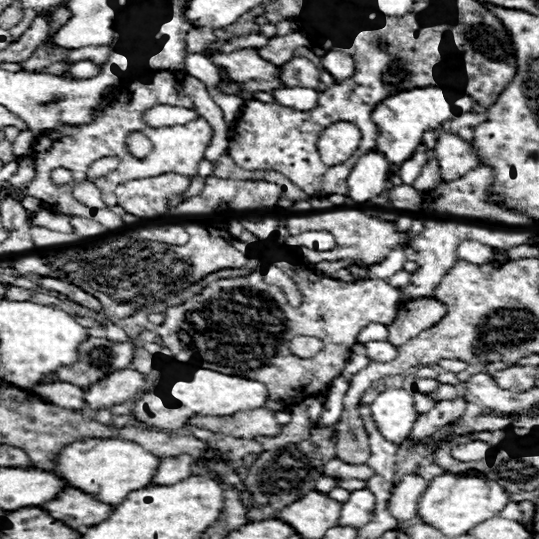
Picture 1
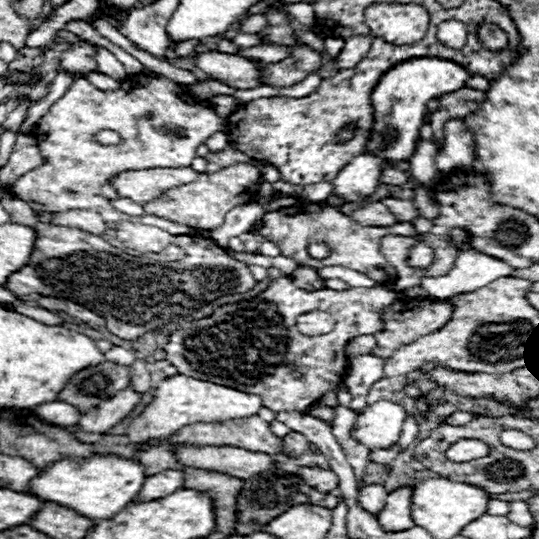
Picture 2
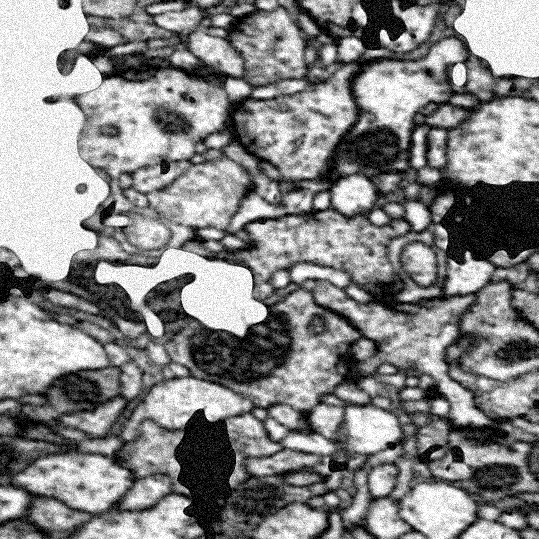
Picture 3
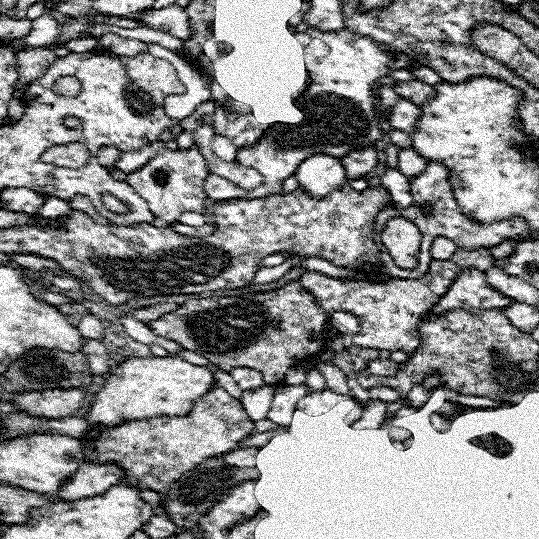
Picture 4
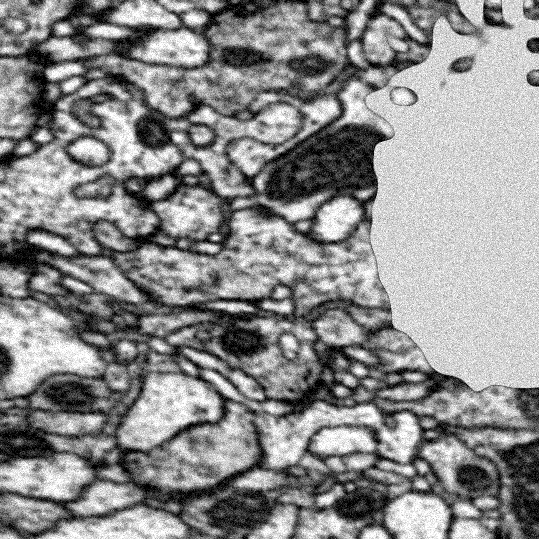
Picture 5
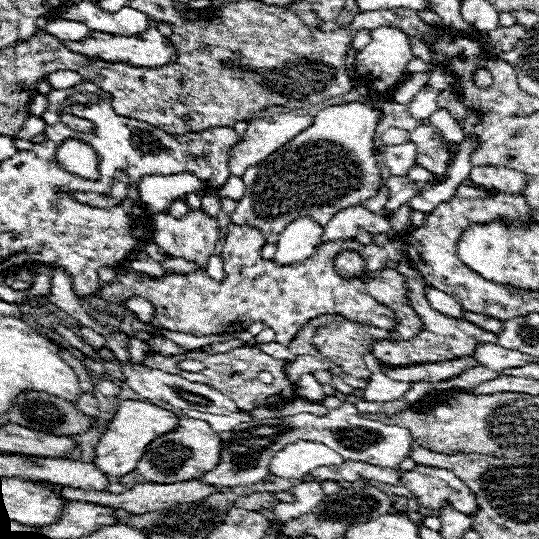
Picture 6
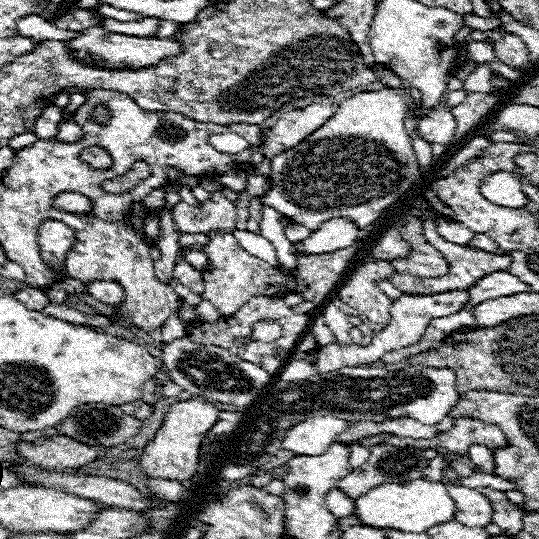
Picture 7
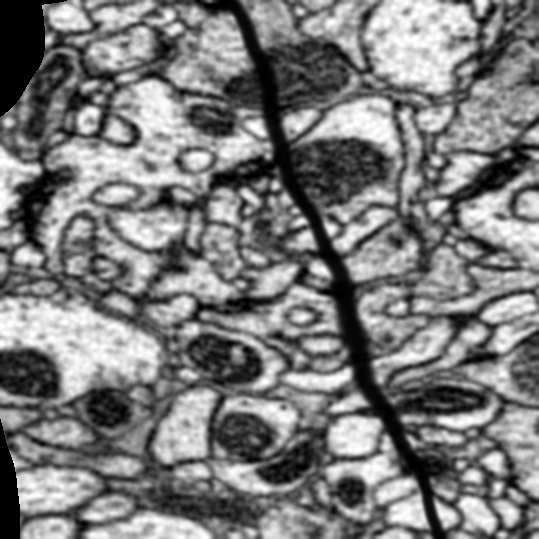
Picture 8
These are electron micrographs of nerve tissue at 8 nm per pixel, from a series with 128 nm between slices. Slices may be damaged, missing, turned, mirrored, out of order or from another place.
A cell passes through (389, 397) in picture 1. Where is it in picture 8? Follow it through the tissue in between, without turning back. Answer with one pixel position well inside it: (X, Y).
(347, 437)

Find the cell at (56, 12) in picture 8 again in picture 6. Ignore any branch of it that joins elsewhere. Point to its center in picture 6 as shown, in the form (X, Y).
(64, 30)

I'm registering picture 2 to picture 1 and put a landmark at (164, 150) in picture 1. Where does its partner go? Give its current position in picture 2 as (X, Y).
(158, 145)

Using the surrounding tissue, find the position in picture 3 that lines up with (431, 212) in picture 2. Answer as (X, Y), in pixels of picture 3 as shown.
(421, 211)

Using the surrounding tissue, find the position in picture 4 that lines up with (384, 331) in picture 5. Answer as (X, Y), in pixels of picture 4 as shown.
(363, 298)

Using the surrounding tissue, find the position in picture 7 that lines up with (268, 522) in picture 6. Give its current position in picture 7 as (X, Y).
(294, 500)

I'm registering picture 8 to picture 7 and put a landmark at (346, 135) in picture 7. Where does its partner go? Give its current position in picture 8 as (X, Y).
(341, 131)

